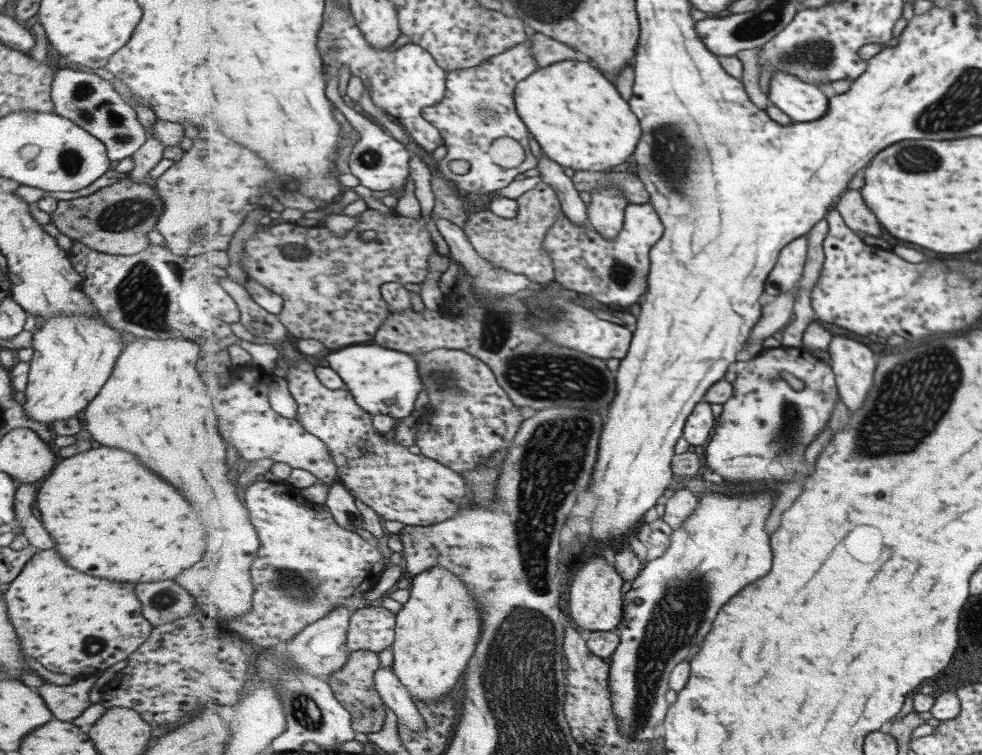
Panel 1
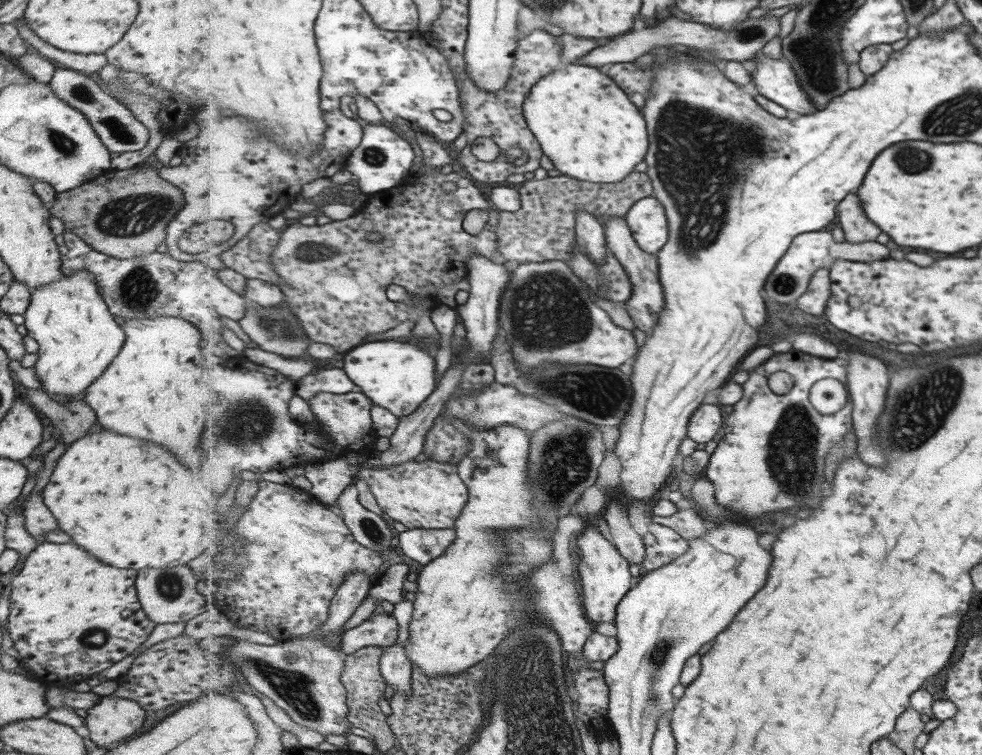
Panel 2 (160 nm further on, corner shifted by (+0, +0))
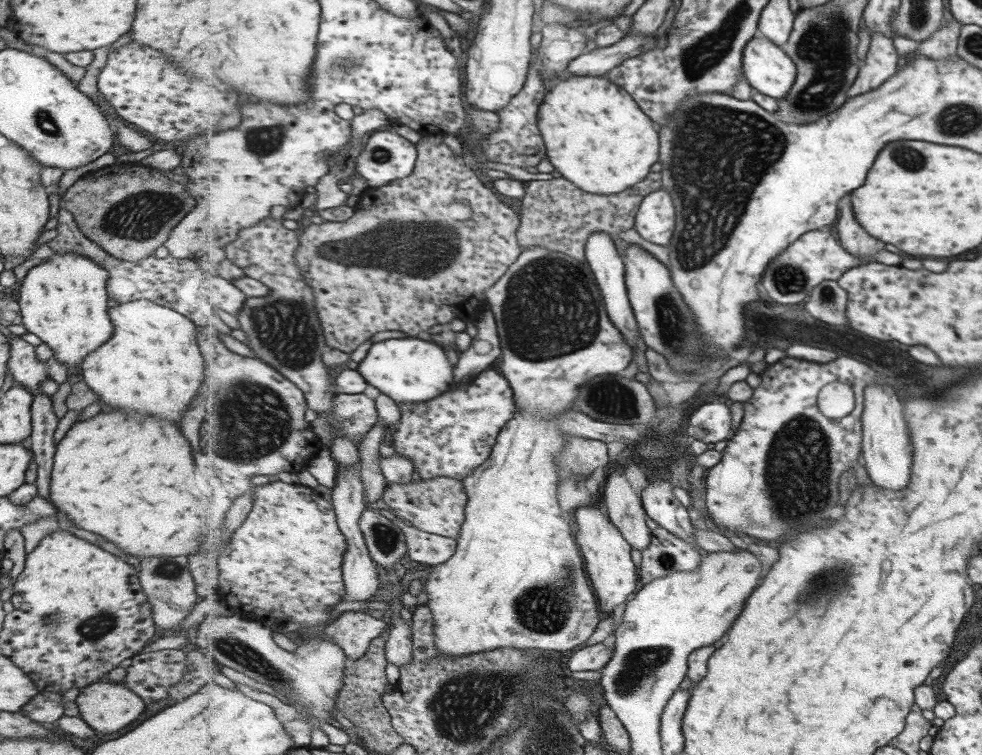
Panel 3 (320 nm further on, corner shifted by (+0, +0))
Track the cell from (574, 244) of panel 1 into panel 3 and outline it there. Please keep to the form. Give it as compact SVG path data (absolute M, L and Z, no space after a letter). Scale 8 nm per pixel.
M667 190L648 194L635 216L633 228L645 241L668 247L677 226L677 209L674 198Z

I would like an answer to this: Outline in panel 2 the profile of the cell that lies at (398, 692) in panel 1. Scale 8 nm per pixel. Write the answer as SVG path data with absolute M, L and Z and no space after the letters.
M394 644L385 648L380 660L381 675L389 682L395 693L412 693L414 665L409 658L405 644Z

